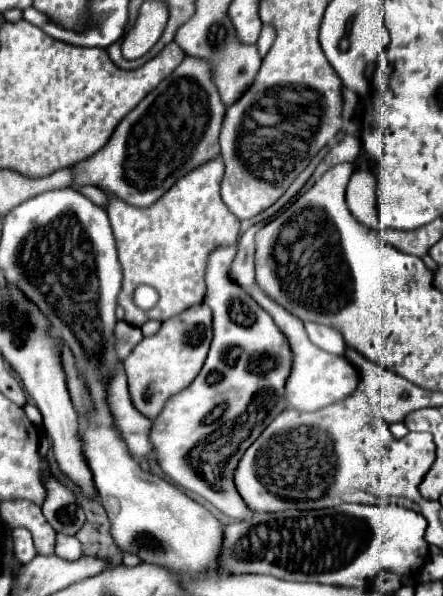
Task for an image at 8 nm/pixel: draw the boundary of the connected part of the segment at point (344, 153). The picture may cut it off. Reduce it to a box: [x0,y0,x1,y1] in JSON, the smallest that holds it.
[305,134,361,188]

